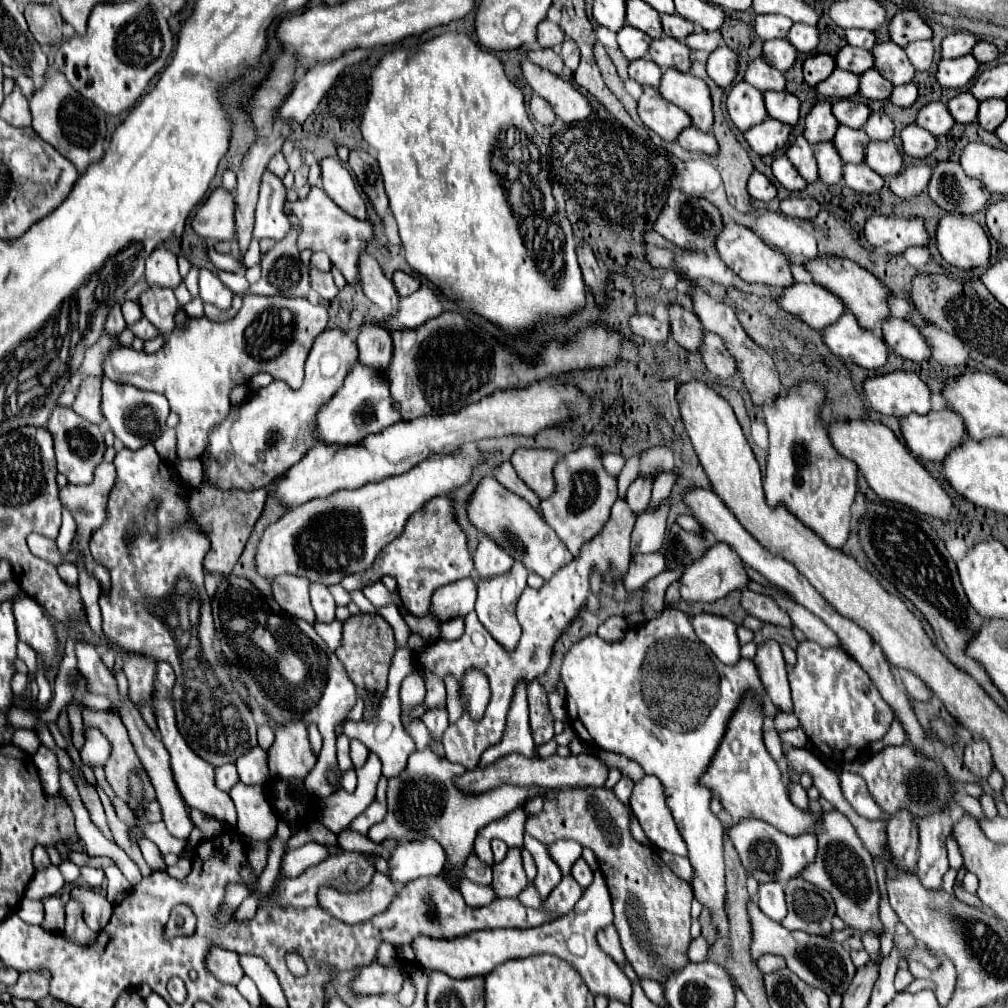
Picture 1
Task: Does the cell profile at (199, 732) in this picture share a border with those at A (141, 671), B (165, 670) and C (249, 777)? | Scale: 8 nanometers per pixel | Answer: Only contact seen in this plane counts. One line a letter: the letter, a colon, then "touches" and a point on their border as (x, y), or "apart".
A: touches (141, 654)
B: touches (172, 670)
C: touches (244, 753)

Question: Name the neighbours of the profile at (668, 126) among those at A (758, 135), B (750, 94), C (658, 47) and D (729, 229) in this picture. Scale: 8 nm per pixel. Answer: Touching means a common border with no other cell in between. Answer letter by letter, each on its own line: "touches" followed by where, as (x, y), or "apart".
A: apart
B: apart
C: apart
D: apart

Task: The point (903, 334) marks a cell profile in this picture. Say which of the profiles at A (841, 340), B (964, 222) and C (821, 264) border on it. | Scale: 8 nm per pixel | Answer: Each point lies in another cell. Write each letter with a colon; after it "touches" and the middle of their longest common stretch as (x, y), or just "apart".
A: touches (883, 341)
B: apart
C: touches (882, 322)

